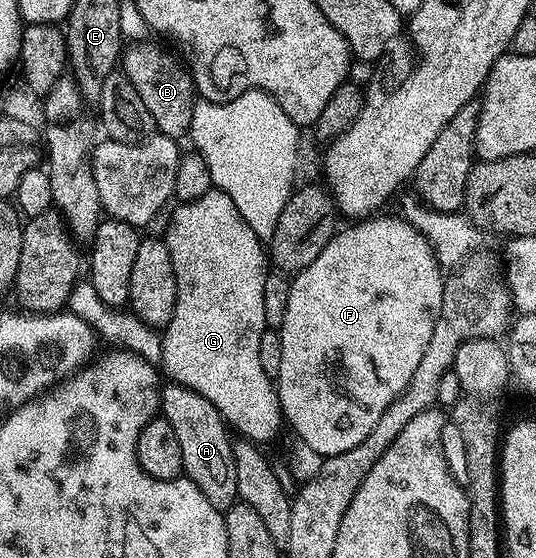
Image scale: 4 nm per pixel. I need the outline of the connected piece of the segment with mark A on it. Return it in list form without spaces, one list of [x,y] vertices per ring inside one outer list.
[[[169,382],[160,392],[160,411],[162,418],[170,421],[170,425],[174,428],[174,434],[178,436],[178,445],[182,445],[183,474],[194,485],[198,485],[202,497],[206,497],[206,501],[210,501],[214,509],[222,513],[227,511],[233,503],[237,502],[238,481],[234,481],[234,465],[236,464],[236,458],[232,452],[234,439],[228,424],[224,422],[224,417],[218,413],[218,409],[214,409],[214,405],[210,405],[210,401],[206,401],[206,397],[202,397],[194,389],[174,382]]]

